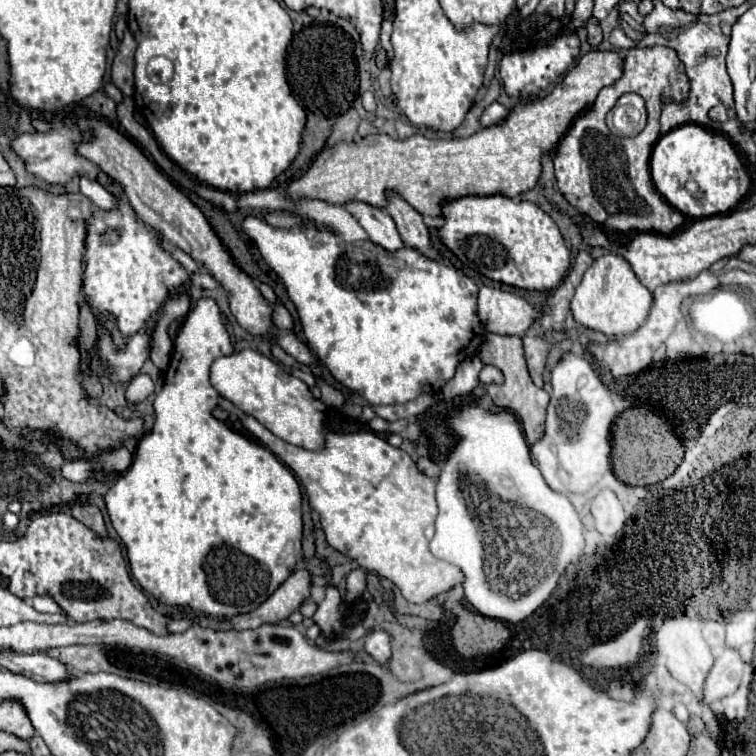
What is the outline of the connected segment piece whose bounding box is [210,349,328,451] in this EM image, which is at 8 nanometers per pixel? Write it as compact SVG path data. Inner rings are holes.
M252 349L220 357L210 369L210 381L224 399L258 419L286 443L294 443L310 451L318 451L318 447L322 447L322 439L326 439L326 403L316 399L302 379L284 371L274 359Z

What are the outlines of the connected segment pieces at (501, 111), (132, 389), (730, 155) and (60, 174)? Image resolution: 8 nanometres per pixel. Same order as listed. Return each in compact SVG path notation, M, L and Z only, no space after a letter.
M492 103L490 107L484 109L480 123L482 123L482 127L490 127L490 123L502 123L502 119L506 119L506 115L510 115L510 111L504 105Z
M138 374L127 386L128 400L131 402L139 402L139 399L143 399L143 396L145 399L153 394L154 389L154 382L148 375Z
M682 125L662 135L652 153L652 179L666 201L694 219L720 215L738 205L750 189L744 156L729 139L700 125Z
M62 127L50 133L24 133L12 141L12 149L24 159L26 169L30 173L42 177L48 183L54 183L54 185L66 183L72 175L82 175L82 173L86 173L90 179L96 179L98 167L76 153L76 143L82 139L86 139L86 135L76 127Z

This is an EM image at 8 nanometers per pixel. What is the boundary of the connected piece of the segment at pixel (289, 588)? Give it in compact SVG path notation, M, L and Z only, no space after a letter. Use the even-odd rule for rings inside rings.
M300 569L294 571L258 609L246 613L246 615L236 615L226 621L214 621L210 617L200 617L194 619L202 627L214 627L214 629L254 629L266 623L280 623L288 619L304 601L310 599L310 571Z

